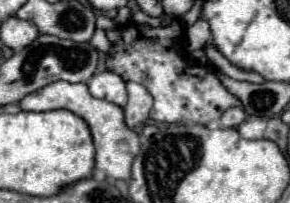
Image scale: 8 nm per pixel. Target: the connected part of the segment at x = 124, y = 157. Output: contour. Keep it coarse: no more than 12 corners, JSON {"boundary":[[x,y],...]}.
{"boundary":[[50,83],[24,111],[68,109],[94,137],[96,169],[130,179],[140,137],[86,83]]}

